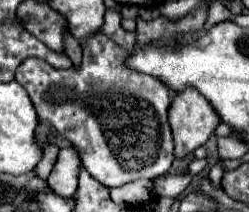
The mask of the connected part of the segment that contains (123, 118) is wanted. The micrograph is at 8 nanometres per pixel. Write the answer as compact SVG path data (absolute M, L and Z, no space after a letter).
M94 33L88 37L88 41L84 43L82 47L82 63L78 67L70 67L70 69L54 69L52 65L48 65L46 61L40 61L40 59L26 59L18 69L16 69L16 81L28 91L34 107L36 107L36 113L42 121L48 121L62 137L66 137L78 151L80 159L82 159L82 165L84 169L88 169L88 173L100 181L102 185L106 187L122 187L124 183L130 183L130 181L136 181L140 177L144 179L156 179L156 177L162 177L170 171L172 167L172 161L174 161L174 143L172 143L172 131L170 131L170 123L168 123L168 107L170 107L170 101L172 101L172 93L168 93L168 85L164 85L162 81L156 81L156 77L148 77L144 73L136 73L132 69L128 69L126 61L128 57L132 57L132 53L136 53L136 49L142 49L138 45L134 45L132 49L124 49L120 47L118 43L114 43L112 39L108 39L106 35L102 33Z

